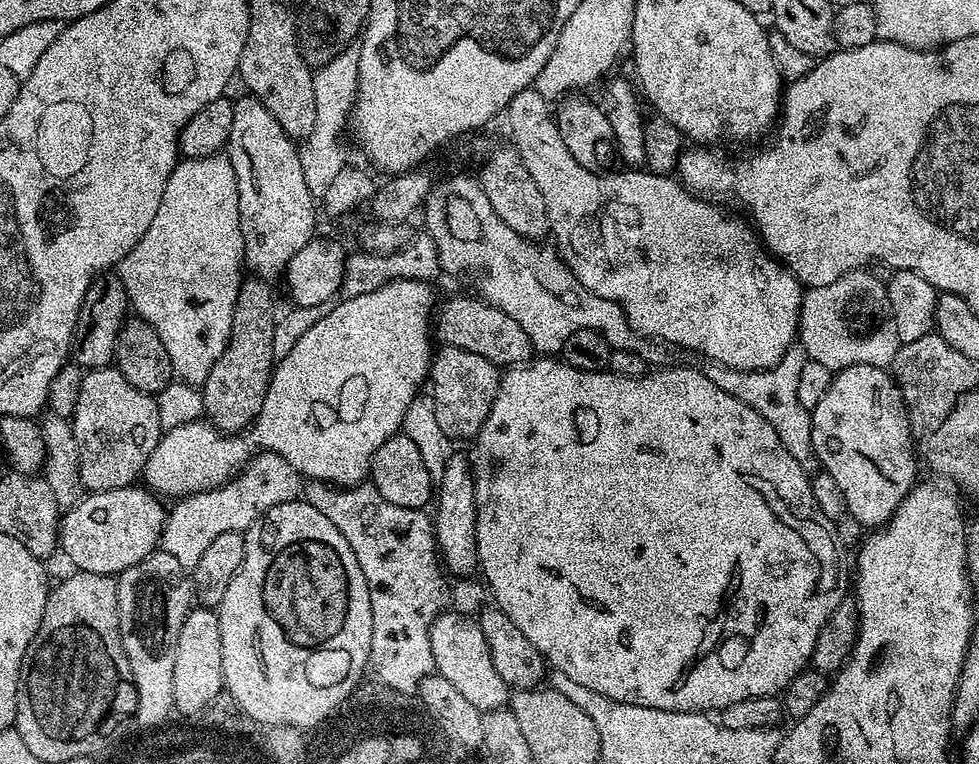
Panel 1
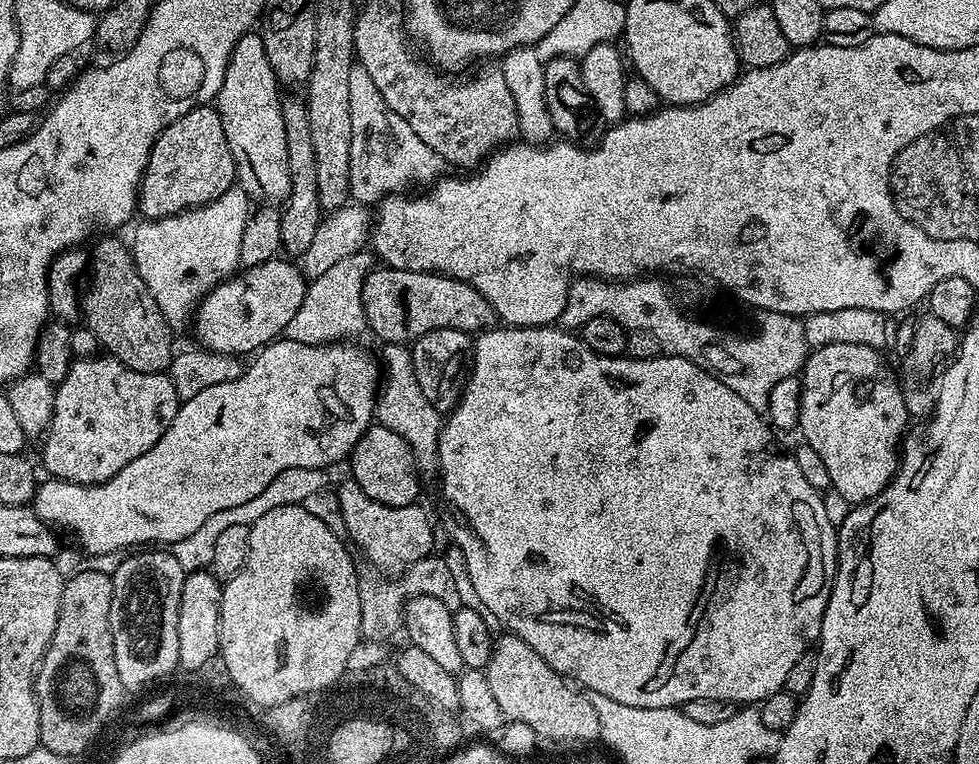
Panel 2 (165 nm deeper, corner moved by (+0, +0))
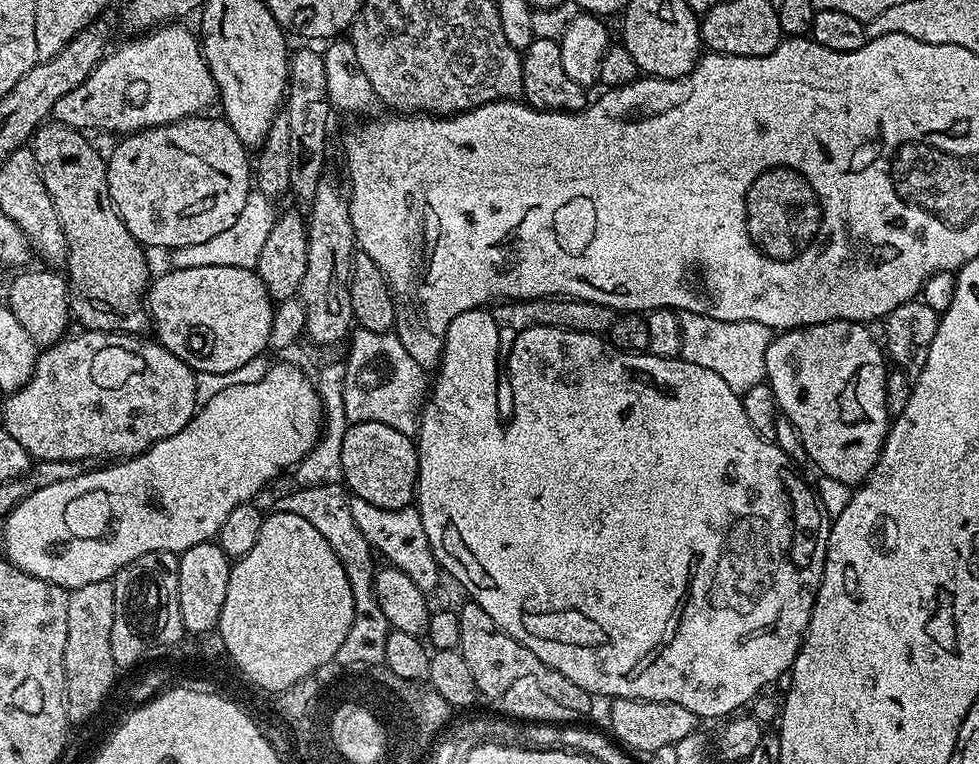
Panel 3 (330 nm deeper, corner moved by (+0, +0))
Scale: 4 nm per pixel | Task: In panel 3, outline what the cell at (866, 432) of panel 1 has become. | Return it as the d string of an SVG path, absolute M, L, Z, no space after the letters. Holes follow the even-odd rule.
M854 320L808 324L804 328L790 328L773 335L766 350L766 383L774 390L783 419L785 416L796 427L805 454L830 479L851 486L863 484L874 470L890 427L884 393L889 369L884 368L885 353L878 340L876 345L868 328L871 327Z

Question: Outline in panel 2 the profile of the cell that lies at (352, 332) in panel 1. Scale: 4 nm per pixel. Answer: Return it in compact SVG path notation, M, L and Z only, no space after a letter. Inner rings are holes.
M277 338L266 347L260 349L251 357L249 363L239 380L218 382L218 386L210 386L210 390L202 390L202 394L194 394L194 398L183 401L166 434L162 434L160 441L155 444L142 458L134 458L130 466L122 466L114 478L104 484L71 484L65 480L48 478L37 487L34 497L34 511L39 520L57 529L65 528L76 535L79 551L87 555L109 554L110 551L120 549L136 550L141 546L171 546L179 540L184 540L194 534L211 515L219 511L230 510L232 507L242 506L244 502L258 497L266 486L277 478L284 470L294 467L327 469L327 464L336 464L340 459L347 457L352 447L362 438L362 434L370 427L374 420L376 398L382 383L382 368L379 363L372 361L372 356L364 348L359 348L356 342L337 342L329 344L303 344L283 338Z

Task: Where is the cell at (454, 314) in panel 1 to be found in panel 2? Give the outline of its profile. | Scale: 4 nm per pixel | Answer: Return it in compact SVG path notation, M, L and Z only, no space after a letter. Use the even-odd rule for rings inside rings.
M376 266L364 280L362 286L362 308L365 310L365 322L367 331L373 332L384 344L411 345L413 341L422 338L430 331L458 330L469 334L479 334L495 325L498 317L496 312L470 286L461 280L455 280L453 276L441 276L438 272L411 272L410 270L398 270L387 266Z

